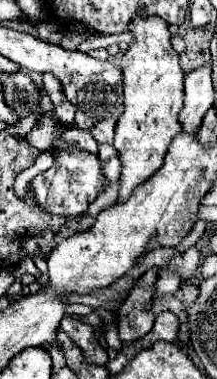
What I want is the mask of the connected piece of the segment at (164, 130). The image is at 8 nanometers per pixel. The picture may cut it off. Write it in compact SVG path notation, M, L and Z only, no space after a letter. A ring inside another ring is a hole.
M155 16L135 18L135 22L129 26L129 32L133 42L119 58L125 88L125 112L117 120L113 142L123 164L117 202L125 202L137 184L153 176L163 166L163 156L171 138L181 132L179 110L183 108L185 74L179 64L179 54L171 46L169 22L163 22L163 18Z

